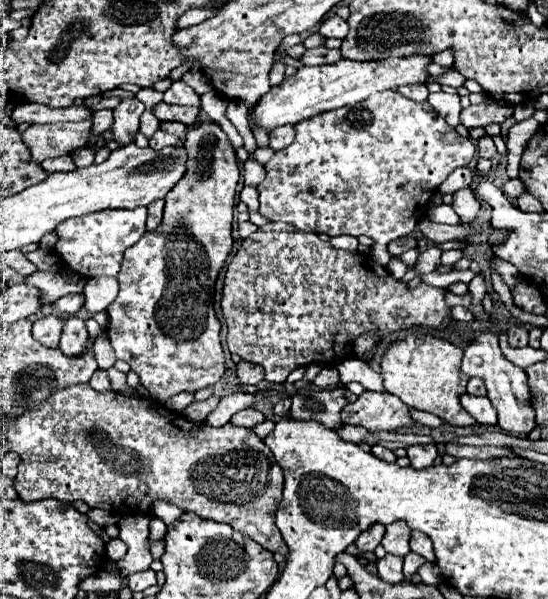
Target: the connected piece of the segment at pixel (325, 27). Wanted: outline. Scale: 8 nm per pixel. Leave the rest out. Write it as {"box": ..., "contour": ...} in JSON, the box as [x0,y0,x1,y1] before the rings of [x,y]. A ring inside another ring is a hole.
{"box":[318,16,348,38],"contour":[[[330,16],[330,18],[326,18],[326,20],[320,24],[318,34],[324,36],[324,38],[346,38],[346,34],[348,34],[348,24],[346,24],[346,20],[342,20],[340,16]]]}

